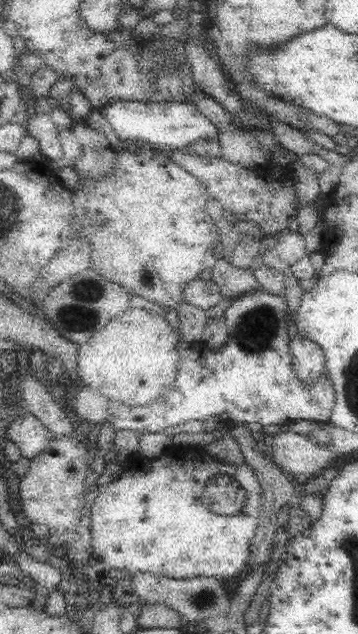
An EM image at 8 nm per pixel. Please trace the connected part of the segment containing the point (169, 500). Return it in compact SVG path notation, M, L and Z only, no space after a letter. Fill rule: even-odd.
M200 449L182 456L178 468L178 456L172 456L170 450L154 460L133 456L117 479L100 486L97 498L89 508L91 560L118 572L127 570L130 576L144 573L176 580L199 576L228 580L240 575L246 571L251 556L259 507L262 506L262 487L255 472L246 463L216 462ZM218 474L232 476L245 492L244 509L228 518L218 518L222 515L200 506L204 494L204 488L200 486L206 486L208 478Z

